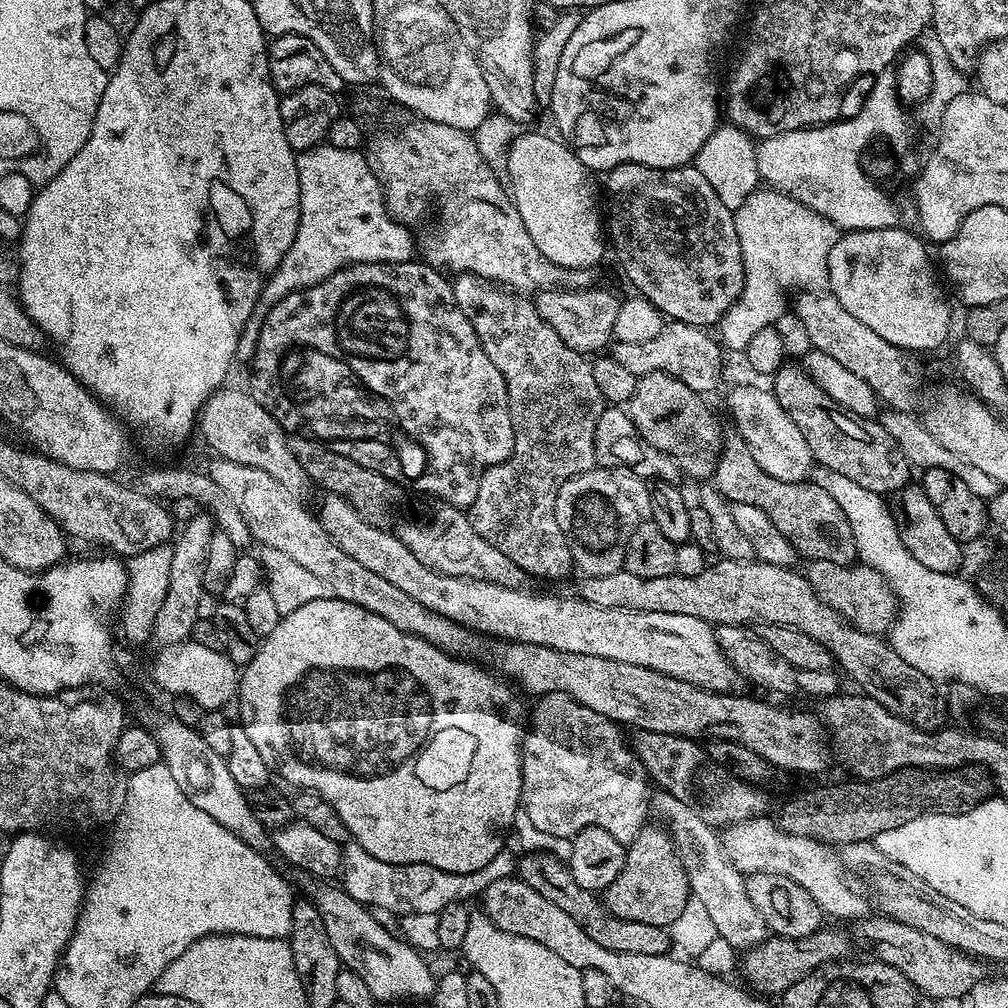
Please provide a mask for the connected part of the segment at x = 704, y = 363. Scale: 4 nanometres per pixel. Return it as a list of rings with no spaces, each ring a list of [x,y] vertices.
[[[668,322],[665,323],[662,334],[646,342],[613,343],[610,355],[618,366],[630,370],[630,374],[634,374],[637,378],[661,372],[678,378],[678,382],[686,382],[690,390],[709,394],[708,392],[714,391],[720,384],[720,375],[724,372],[725,353],[717,337],[707,336],[708,334],[705,329],[696,328],[692,324]]]

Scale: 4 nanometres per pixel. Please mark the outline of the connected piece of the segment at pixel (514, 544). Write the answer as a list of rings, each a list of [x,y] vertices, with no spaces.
[[[459,273],[452,280],[452,293],[455,301],[458,302],[459,309],[462,310],[462,314],[466,315],[467,320],[474,327],[474,332],[478,336],[478,340],[482,342],[482,348],[486,351],[486,356],[498,368],[498,372],[502,374],[503,380],[506,382],[507,405],[510,406],[510,422],[514,426],[514,450],[512,451],[512,456],[506,458],[506,462],[490,466],[480,475],[478,498],[474,498],[472,505],[466,509],[468,520],[474,526],[474,530],[478,530],[478,534],[482,534],[482,538],[486,538],[486,542],[490,542],[490,546],[498,546],[498,550],[502,550],[502,554],[506,554],[506,558],[510,558],[510,562],[518,565],[525,574],[545,576],[548,580],[560,580],[563,576],[568,576],[571,572],[574,572],[574,565],[572,562],[572,551],[568,548],[568,538],[556,521],[556,491],[570,478],[574,478],[583,472],[589,472],[591,468],[597,467],[594,432],[597,429],[598,418],[604,412],[606,402],[602,398],[601,390],[598,389],[598,384],[594,379],[589,357],[583,352],[572,350],[570,346],[566,346],[566,342],[563,342],[562,338],[558,337],[554,328],[548,326],[545,320],[541,318],[535,303],[529,297],[506,289],[495,281],[482,279],[478,275],[470,275],[468,273]]]

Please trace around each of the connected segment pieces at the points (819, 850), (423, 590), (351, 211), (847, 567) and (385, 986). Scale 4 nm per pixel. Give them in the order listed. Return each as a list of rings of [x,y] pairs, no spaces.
[[[768,814],[751,816],[749,820],[729,824],[723,829],[724,850],[739,872],[778,874],[790,878],[790,882],[798,882],[798,886],[802,886],[802,890],[806,890],[806,894],[810,894],[810,898],[818,902],[825,917],[837,916],[840,920],[855,922],[869,915],[869,897],[852,885],[853,877],[844,869],[844,864],[835,851],[819,840],[811,840],[808,836],[794,836],[782,830],[779,823],[770,817]]]
[[[328,494],[318,507],[318,515],[326,534],[350,554],[366,570],[386,578],[386,582],[398,586],[398,590],[410,594],[417,602],[422,602],[430,610],[442,614],[480,633],[484,638],[497,640],[514,640],[518,644],[537,644],[554,650],[562,650],[570,654],[594,654],[594,658],[610,658],[614,662],[630,662],[630,666],[646,666],[650,670],[658,670],[670,678],[678,678],[682,682],[690,682],[694,686],[704,688],[708,692],[737,691],[736,683],[741,683],[742,677],[734,666],[722,654],[716,641],[716,628],[707,624],[702,618],[690,618],[690,614],[662,614],[658,610],[626,610],[625,608],[607,608],[594,606],[594,602],[586,602],[579,598],[568,596],[539,596],[536,592],[524,592],[523,587],[507,588],[485,580],[475,580],[469,576],[451,576],[438,570],[430,570],[424,563],[418,562],[414,554],[410,554],[410,546],[400,541],[395,531],[387,532],[380,524],[371,524],[364,520],[350,502],[340,496]]]
[[[325,142],[318,148],[311,148],[296,157],[298,166],[298,186],[300,187],[300,221],[294,234],[290,250],[271,276],[267,277],[260,299],[265,305],[277,304],[291,292],[309,288],[322,282],[330,274],[348,264],[373,264],[374,262],[398,262],[411,260],[414,253],[414,240],[405,225],[392,219],[384,204],[384,189],[378,178],[370,170],[368,157],[360,150],[338,150]]]
[[[813,560],[807,565],[806,575],[810,586],[826,602],[826,606],[836,608],[842,618],[846,618],[858,630],[875,636],[884,636],[891,629],[898,615],[898,601],[883,574],[863,562],[839,564],[825,560]]]
[[[297,871],[295,875],[295,887],[304,888],[303,895],[315,906],[318,914],[322,914],[330,946],[334,946],[334,954],[338,954],[341,965],[366,982],[376,1001],[408,1000],[411,996],[431,997],[432,991],[436,989],[437,977],[432,976],[428,969],[424,961],[427,959],[411,948],[393,929],[392,933],[386,925],[380,924],[381,917],[373,909],[350,898],[343,887],[336,885],[335,888],[332,882],[311,876],[309,872]]]

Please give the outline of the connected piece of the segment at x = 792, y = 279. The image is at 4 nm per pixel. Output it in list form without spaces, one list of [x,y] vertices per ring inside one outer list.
[[[767,186],[756,188],[734,215],[744,259],[744,289],[721,318],[718,340],[729,353],[740,354],[753,341],[754,334],[777,323],[776,316],[784,312],[784,288],[796,288],[801,293],[822,292],[829,287],[827,258],[842,232],[802,201]]]

